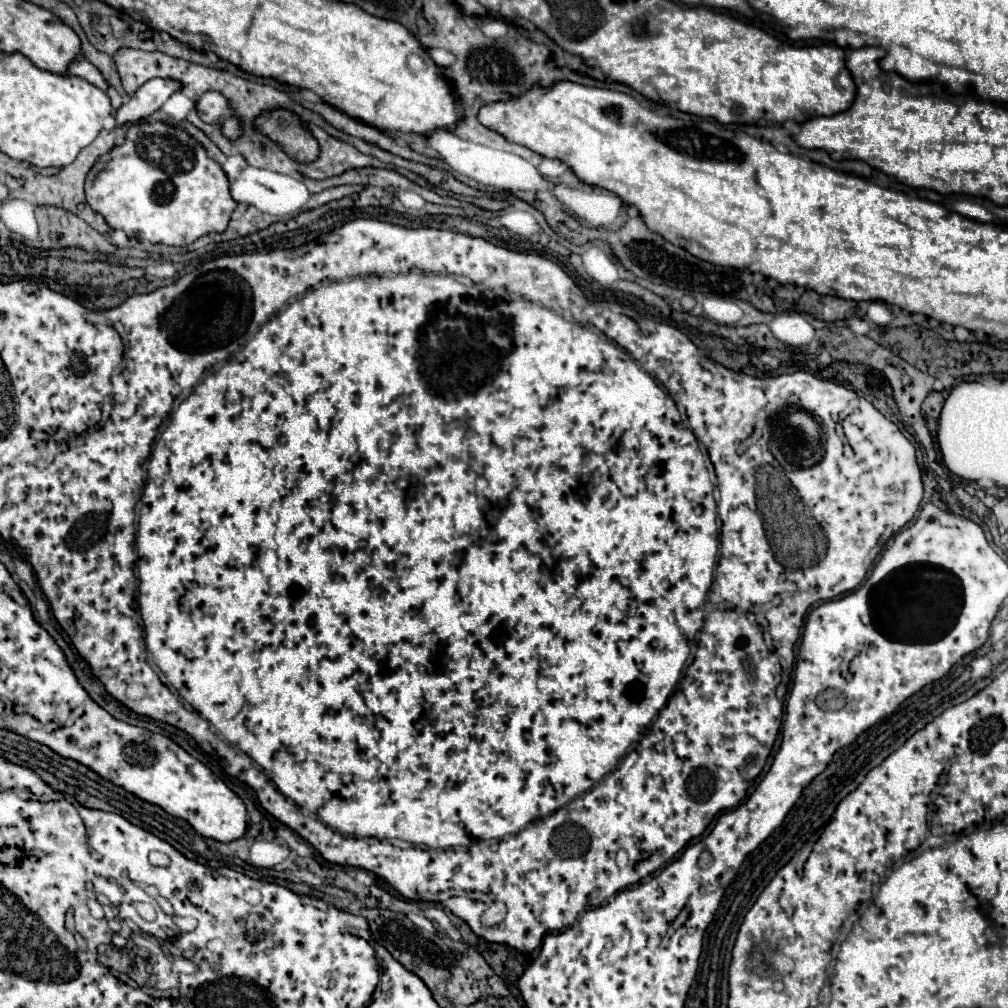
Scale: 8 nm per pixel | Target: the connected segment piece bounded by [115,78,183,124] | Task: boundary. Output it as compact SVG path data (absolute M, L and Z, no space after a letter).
M155 78L149 80L147 84L143 84L129 100L129 104L125 102L119 110L117 110L117 124L127 124L127 122L137 122L147 118L149 114L153 114L157 108L163 106L163 102L179 92L183 88L183 84L179 80L163 80L163 78Z

